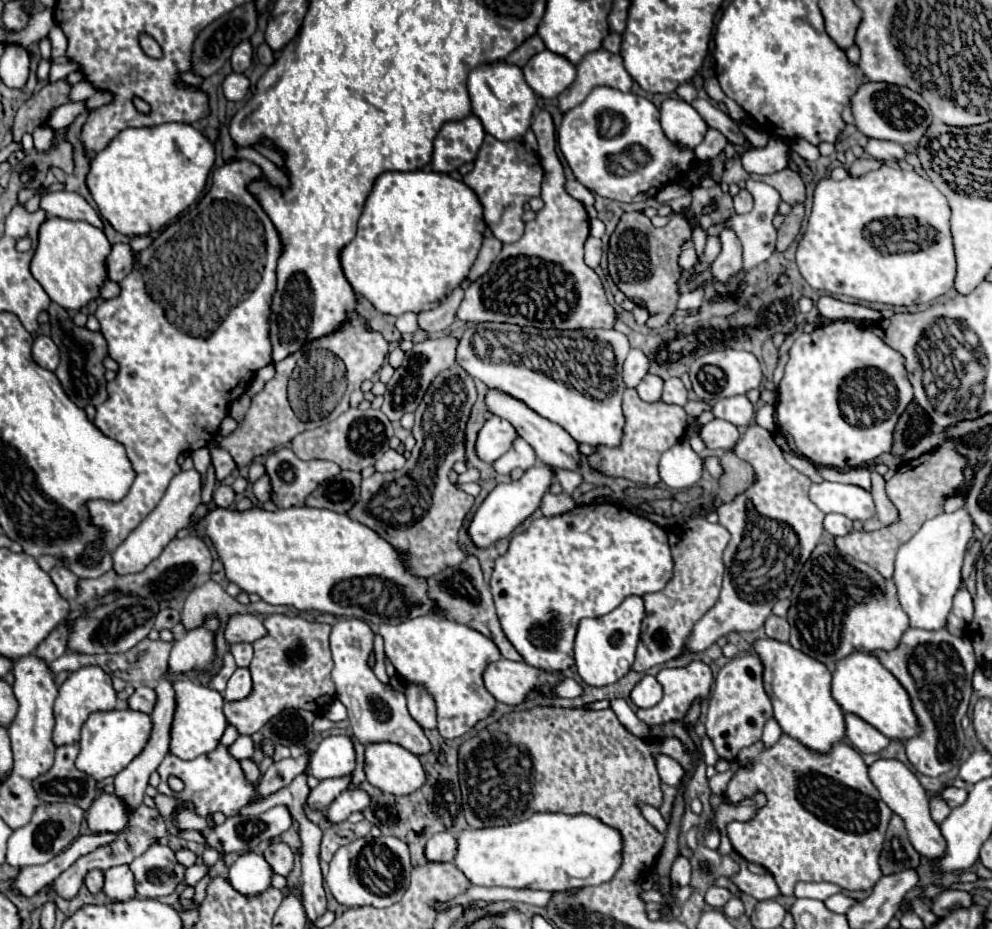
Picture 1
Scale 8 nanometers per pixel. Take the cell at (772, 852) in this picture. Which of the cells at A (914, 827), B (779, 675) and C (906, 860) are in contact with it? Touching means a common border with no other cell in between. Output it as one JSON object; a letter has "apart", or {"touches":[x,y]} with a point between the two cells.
{"A":{"touches":[878,791]},"B":{"touches":[808,747]},"C":{"touches":[882,846]}}

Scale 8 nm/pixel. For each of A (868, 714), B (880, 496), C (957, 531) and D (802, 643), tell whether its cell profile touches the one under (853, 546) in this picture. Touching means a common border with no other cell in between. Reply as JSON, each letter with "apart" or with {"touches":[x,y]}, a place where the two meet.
{"A":"apart","B":{"touches":[893,505]},"C":{"touches":[909,539]},"D":{"touches":[859,561]}}

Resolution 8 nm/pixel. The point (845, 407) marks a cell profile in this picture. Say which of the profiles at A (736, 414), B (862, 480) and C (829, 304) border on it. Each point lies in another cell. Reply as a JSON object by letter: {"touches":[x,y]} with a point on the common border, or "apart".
{"A":"apart","B":{"touches":[839,468]},"C":{"touches":[848,319]}}

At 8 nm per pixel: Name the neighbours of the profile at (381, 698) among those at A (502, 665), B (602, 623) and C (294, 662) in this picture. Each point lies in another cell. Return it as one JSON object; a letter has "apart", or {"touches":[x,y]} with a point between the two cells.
{"A":"apart","B":"apart","C":{"touches":[332,662]}}

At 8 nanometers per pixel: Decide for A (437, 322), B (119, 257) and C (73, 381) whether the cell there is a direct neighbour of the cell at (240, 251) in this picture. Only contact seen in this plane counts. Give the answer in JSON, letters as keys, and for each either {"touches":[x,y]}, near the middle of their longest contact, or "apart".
{"A":"apart","B":{"touches":[131,269]},"C":{"touches":[106,341]}}

